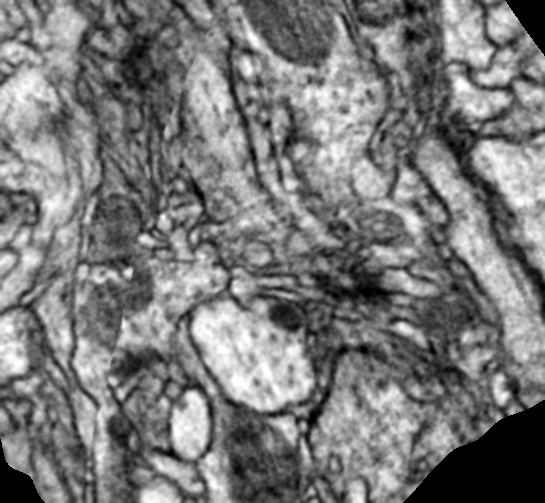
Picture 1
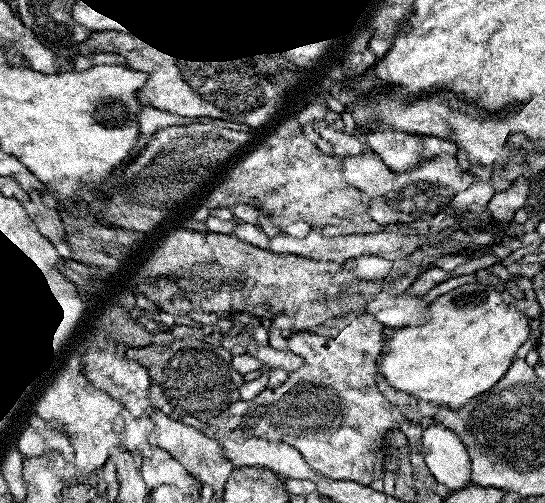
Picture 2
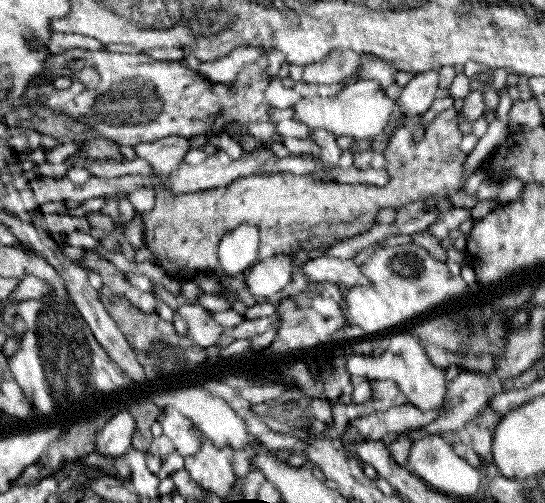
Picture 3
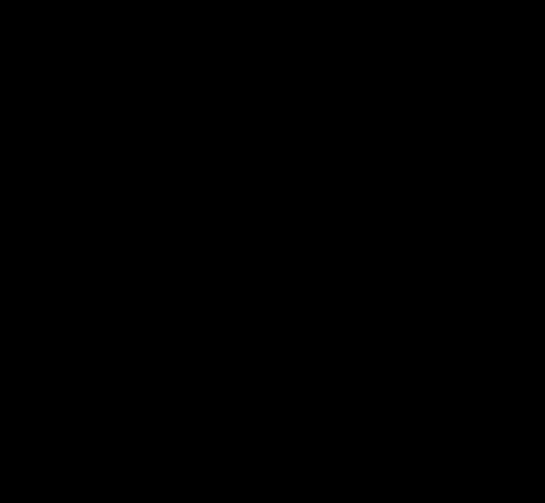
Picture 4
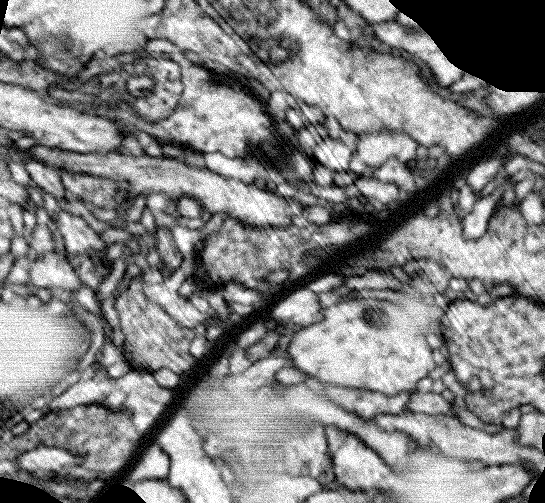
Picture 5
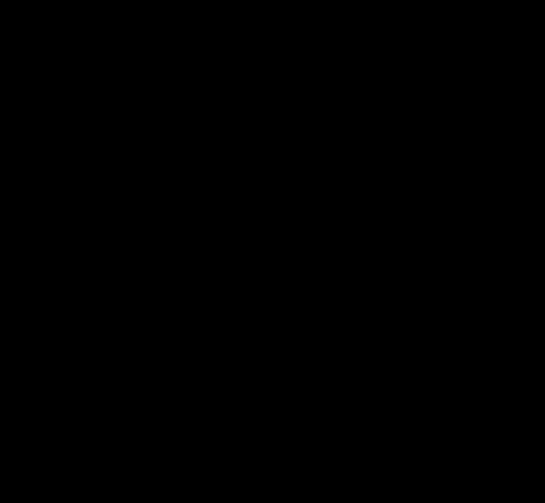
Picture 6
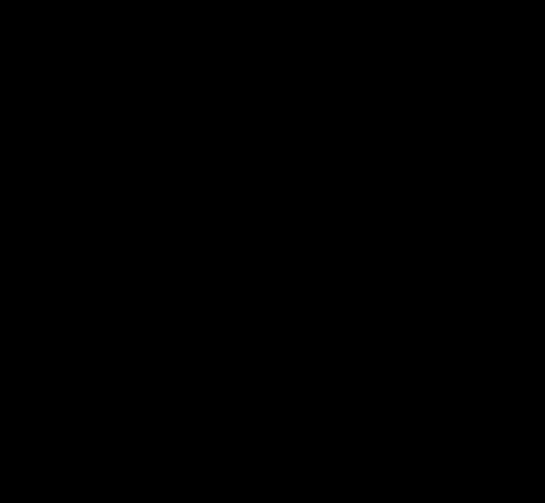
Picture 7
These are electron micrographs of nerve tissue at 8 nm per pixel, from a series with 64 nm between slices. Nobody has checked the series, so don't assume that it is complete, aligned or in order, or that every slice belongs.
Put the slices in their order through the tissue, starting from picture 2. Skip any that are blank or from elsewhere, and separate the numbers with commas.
2, 1, 3, 5

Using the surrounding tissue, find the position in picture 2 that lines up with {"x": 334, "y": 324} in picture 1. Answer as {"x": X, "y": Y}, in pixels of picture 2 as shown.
{"x": 512, "y": 272}

